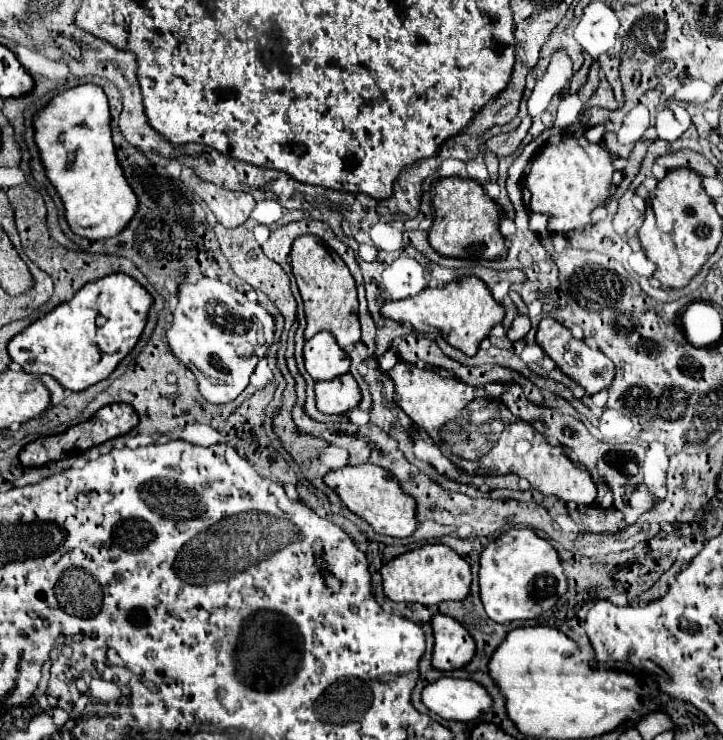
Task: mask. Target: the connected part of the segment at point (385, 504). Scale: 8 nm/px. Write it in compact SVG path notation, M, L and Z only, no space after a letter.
M355 465L355 467L343 467L337 471L331 471L329 477L325 477L325 483L341 497L341 501L349 507L351 513L365 519L375 533L389 535L389 537L411 537L415 529L419 527L417 521L417 501L407 495L399 481L383 467L377 465Z

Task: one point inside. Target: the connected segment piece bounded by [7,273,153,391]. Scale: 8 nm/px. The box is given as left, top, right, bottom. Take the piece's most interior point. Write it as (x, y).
(81, 343)

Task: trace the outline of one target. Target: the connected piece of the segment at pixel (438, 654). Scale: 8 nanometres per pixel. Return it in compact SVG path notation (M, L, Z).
M441 613L433 615L431 625L435 635L433 665L441 671L455 671L469 665L475 653L475 641L463 625Z

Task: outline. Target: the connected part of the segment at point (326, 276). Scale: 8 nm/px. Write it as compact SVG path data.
M303 235L293 243L291 267L305 303L305 339L311 339L319 331L331 331L343 349L357 345L361 341L361 329L357 321L357 287L341 257L337 257L337 253L333 253L333 249L329 249L321 239Z

